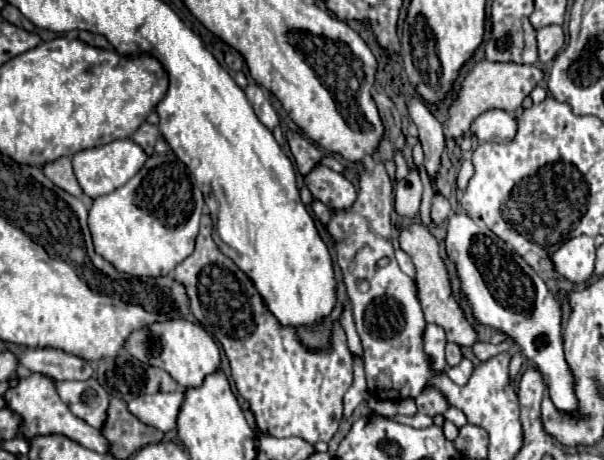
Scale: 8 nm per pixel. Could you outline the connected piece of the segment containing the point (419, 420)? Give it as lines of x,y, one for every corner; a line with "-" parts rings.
421,412
413,414
413,416
399,416
397,414
397,416
389,416
389,420
395,420
399,424
407,424
407,426
413,426
413,428
427,428
427,426
433,424
433,420
425,414
421,414

